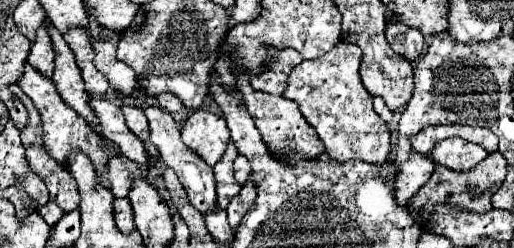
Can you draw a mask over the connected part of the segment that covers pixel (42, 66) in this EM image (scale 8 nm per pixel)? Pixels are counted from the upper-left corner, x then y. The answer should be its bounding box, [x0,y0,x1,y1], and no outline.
[28,24,54,76]

